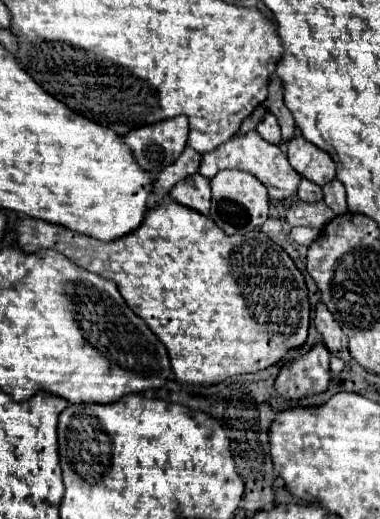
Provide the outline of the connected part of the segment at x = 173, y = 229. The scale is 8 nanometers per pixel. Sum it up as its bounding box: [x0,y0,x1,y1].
[16,197,310,385]

